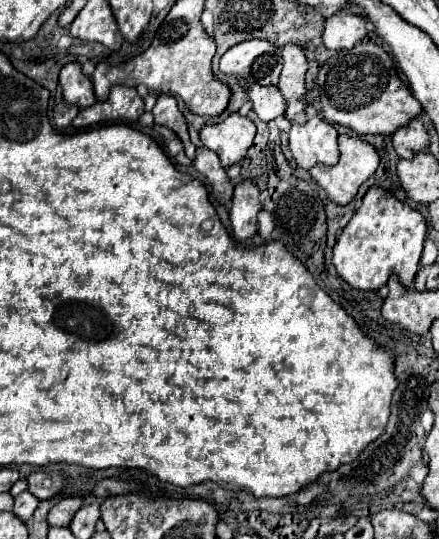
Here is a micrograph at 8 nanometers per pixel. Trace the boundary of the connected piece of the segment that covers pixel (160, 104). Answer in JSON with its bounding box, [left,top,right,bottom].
[152,94,196,160]

